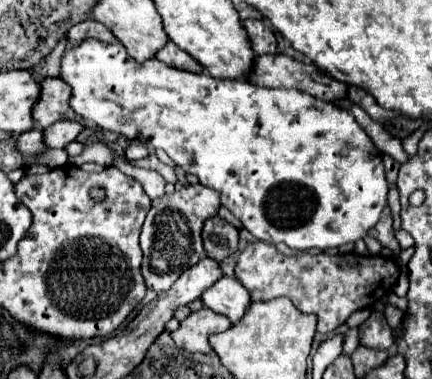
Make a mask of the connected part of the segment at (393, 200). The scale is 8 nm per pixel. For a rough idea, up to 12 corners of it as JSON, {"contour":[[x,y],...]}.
{"contour":[[389,184],[388,206],[393,228],[402,229],[401,205],[395,184]]}

